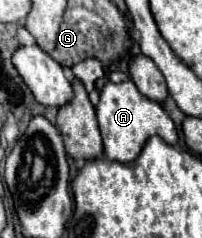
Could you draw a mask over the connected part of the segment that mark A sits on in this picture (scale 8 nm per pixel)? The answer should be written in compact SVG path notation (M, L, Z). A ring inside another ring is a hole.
M125 80L119 84L113 84L113 82L105 84L99 106L97 106L97 120L99 120L99 130L103 136L105 156L109 160L123 162L123 164L133 162L139 156L139 152L143 150L151 134L161 136L167 144L177 144L179 140L177 128L173 120L169 118L169 114L163 110L163 106L143 96L133 84L133 80Z

